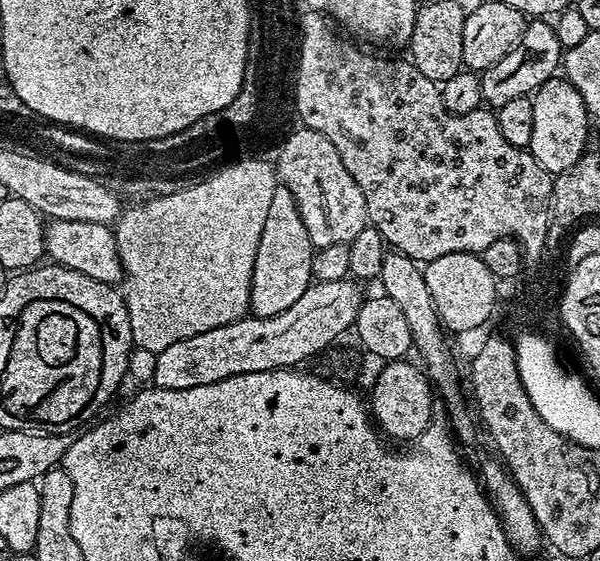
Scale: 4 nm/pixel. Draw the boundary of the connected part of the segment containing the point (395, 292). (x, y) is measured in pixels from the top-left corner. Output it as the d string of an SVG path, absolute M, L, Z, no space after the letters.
M388 251L385 255L385 263L381 267L381 275L377 279L378 284L383 284L382 292L389 299L393 299L393 303L397 303L397 307L401 307L401 311L405 314L406 321L409 322L409 331L411 332L411 344L414 352L420 353L423 356L421 360L422 368L425 370L432 386L443 396L443 401L447 404L447 410L445 410L446 416L449 418L450 428L453 430L454 436L458 438L460 442L471 441L475 437L475 423L477 427L477 421L467 414L467 409L463 406L463 393L459 390L459 377L455 374L455 365L451 362L451 353L447 350L447 337L443 323L440 321L437 315L437 307L433 303L433 295L429 295L429 283L425 283L425 275L423 274L423 265L420 262L409 259L404 253L396 253L394 251Z

